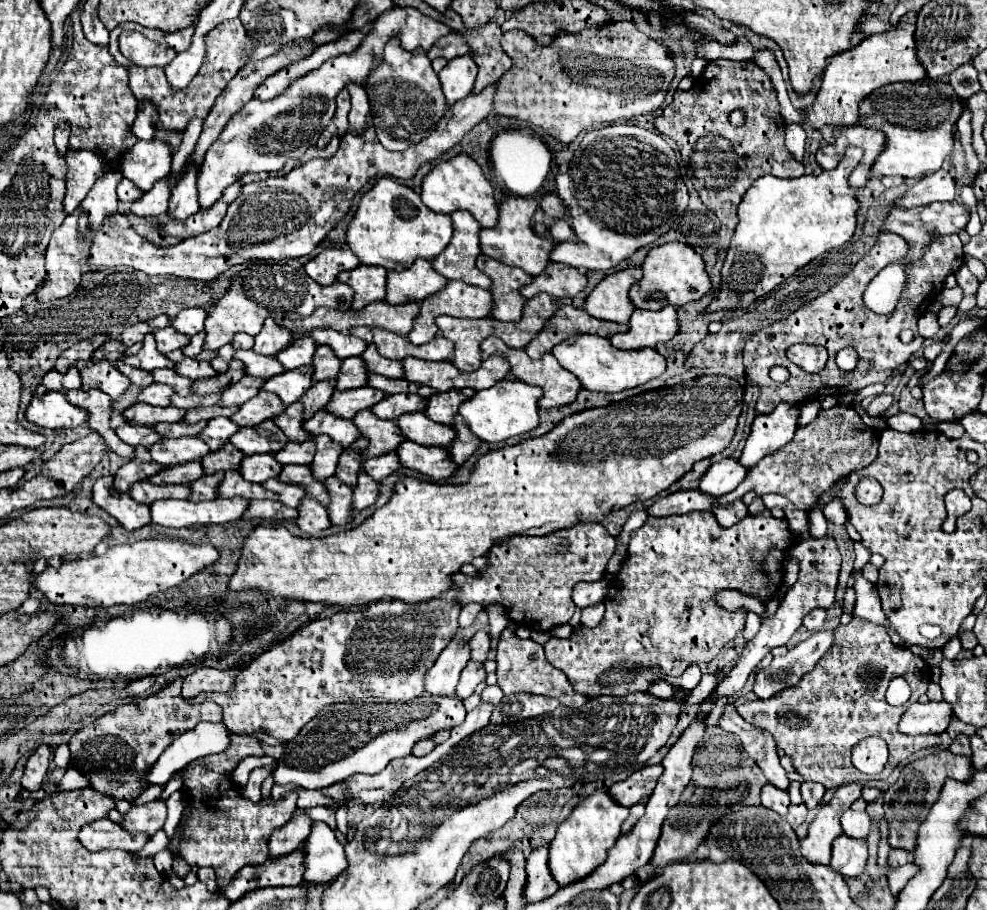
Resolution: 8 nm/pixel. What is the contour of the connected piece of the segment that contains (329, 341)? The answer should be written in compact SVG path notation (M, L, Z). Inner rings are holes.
M324 330L324 344L332 348L332 352L338 358L348 358L348 356L360 356L364 352L366 342L350 336L350 334L342 334L336 330Z

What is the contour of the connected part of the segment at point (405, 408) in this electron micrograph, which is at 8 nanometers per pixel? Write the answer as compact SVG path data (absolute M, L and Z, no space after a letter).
M390 394L370 410L378 418L396 420L400 414L406 414L406 412L422 412L424 400L418 394Z

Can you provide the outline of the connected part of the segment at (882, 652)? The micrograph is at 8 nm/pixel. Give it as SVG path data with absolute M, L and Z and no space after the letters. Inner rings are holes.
M854 616L850 624L834 628L834 644L828 654L820 658L814 670L804 674L798 686L786 688L766 700L746 702L738 706L736 712L756 728L768 730L776 738L778 748L792 758L796 772L804 780L820 782L824 788L838 788L850 782L866 784L870 780L888 778L912 752L940 744L938 736L910 738L896 730L896 722L904 710L926 694L928 684L930 666L920 656L904 646L894 646L884 626ZM896 676L902 676L912 688L912 696L904 706L890 706L884 696L888 682ZM868 736L884 736L890 750L886 768L876 776L858 772L850 762L852 746Z

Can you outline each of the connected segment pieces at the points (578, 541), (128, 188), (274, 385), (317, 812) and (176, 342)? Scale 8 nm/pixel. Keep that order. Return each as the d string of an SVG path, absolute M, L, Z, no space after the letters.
M582 522L566 530L554 530L544 536L512 536L496 546L486 554L488 566L478 570L476 576L466 576L462 572L452 574L452 590L456 590L456 602L458 604L470 604L476 602L480 606L490 606L490 604L500 604L506 610L506 616L510 622L516 626L526 626L530 630L540 630L548 632L556 626L562 626L570 622L576 604L572 602L572 586L576 582L594 582L600 580L606 572L606 564L610 556L616 550L616 540L608 534L608 530L602 524L592 524L592 522Z
M124 177L118 184L116 193L120 201L123 202L132 202L143 196L142 191L133 182Z
M296 368L268 378L268 382L262 384L262 390L274 392L288 406L296 402L304 394L304 390L308 390L308 386L312 386L312 380L308 378L306 368Z
M296 807L293 812L293 816L297 816L299 814L306 814L310 816L313 821L322 821L326 822L330 828L334 831L337 828L335 813L326 807L315 807L308 809L301 809Z
M170 326L158 328L158 330L154 330L152 334L154 334L156 346L158 346L158 350L160 350L162 354L172 352L172 350L178 350L178 348L182 348L182 346L186 346L186 344L190 342L188 336L184 336L184 334L180 334L180 332L172 330Z

